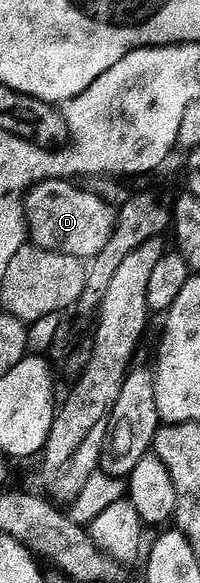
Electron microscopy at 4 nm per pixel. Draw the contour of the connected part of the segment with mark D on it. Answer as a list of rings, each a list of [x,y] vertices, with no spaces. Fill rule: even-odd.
[[[48,179],[38,183],[22,200],[26,235],[44,251],[69,255],[81,261],[91,261],[106,247],[116,224],[117,212],[92,191],[75,187],[67,179]]]

